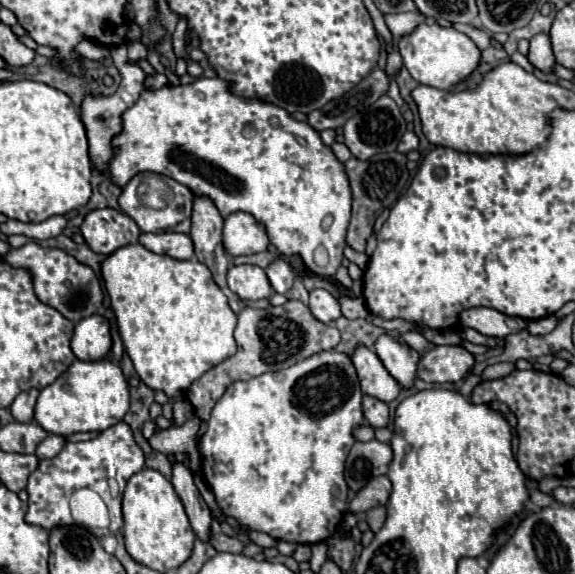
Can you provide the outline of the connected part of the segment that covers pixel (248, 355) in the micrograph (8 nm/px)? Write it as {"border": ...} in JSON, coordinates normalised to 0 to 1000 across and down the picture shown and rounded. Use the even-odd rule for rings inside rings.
{"border":[[[503,524],[489,535],[468,535],[468,538],[430,535],[426,542],[419,542],[412,570],[409,570],[409,594],[416,601],[412,615],[391,625],[388,632],[374,636],[370,643],[363,643],[325,681],[325,695],[339,709],[339,723],[346,730],[363,730],[367,709],[405,664],[437,660],[464,646],[499,643],[513,636],[517,629],[527,629],[555,611],[583,608],[590,598],[590,577],[576,566],[551,559],[541,549],[537,535],[527,531],[523,524]]]}

